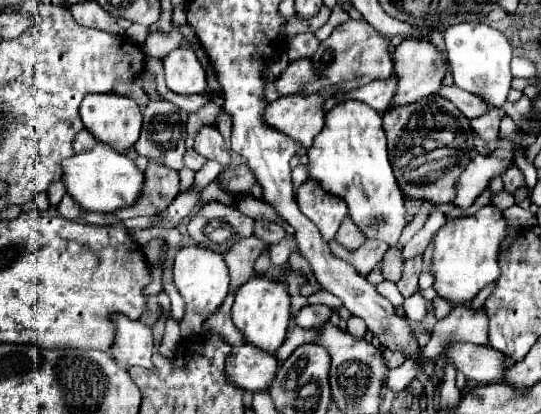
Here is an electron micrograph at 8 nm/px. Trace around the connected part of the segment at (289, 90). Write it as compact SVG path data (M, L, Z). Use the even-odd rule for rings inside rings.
M297 59L291 61L289 67L281 73L281 77L275 81L279 95L295 95L301 85L317 81L317 73L313 73L313 65L309 65L309 59Z

